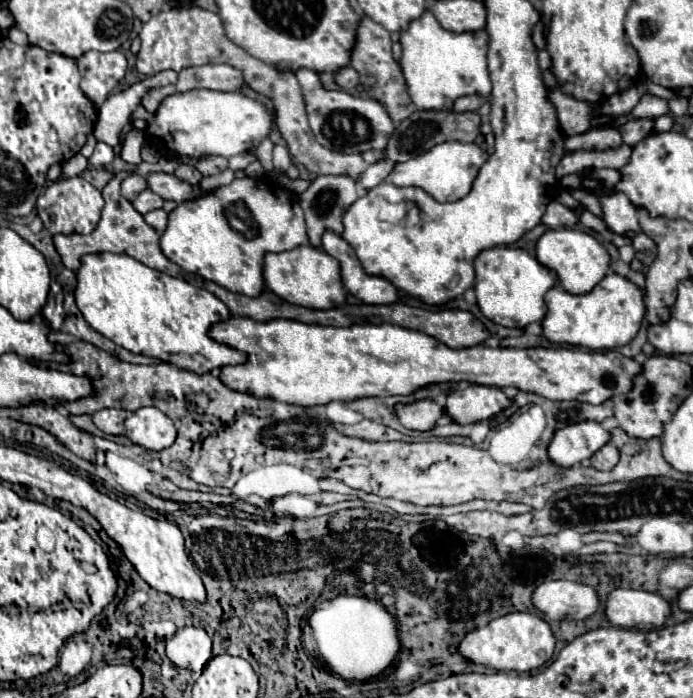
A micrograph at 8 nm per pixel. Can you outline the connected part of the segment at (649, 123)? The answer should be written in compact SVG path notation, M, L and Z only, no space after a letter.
M631 118L617 128L623 136L623 142L635 146L639 140L649 136L655 130L655 122L651 118Z

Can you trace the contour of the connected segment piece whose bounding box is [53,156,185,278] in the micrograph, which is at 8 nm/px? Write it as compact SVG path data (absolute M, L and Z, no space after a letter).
M163 156L159 159L158 162L149 164L147 162L142 162L133 172L123 171L115 174L107 186L103 188L103 198L105 198L105 208L103 208L103 214L101 214L101 220L97 224L97 228L87 234L87 236L81 236L81 234L71 234L71 236L55 236L55 248L57 252L61 254L61 260L63 264L69 268L69 270L79 270L81 266L81 258L85 254L99 254L99 252L113 252L113 254L127 254L139 262L143 262L145 266L149 268L155 268L159 272L165 272L169 276L177 276L177 278L185 278L185 272L169 262L169 258L165 258L165 254L161 252L161 246L159 246L159 234L147 226L143 222L143 216L137 214L137 210L131 206L131 202L127 198L123 198L121 194L121 182L130 174L136 173L141 176L147 177L149 174L154 172L165 172L173 174L174 171L179 166L179 162L175 157L172 156Z

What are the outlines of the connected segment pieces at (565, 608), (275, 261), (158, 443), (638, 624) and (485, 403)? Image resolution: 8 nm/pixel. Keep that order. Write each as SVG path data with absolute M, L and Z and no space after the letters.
M555 580L537 586L533 604L549 620L585 620L599 610L599 596L591 586Z
M297 246L287 252L267 254L263 276L265 276L265 286L269 290L273 290L279 298L283 298L291 304L297 304L297 306L329 310L329 308L343 306L347 300L339 262L333 256L329 256L323 250L317 250L313 246Z
M139 408L131 412L125 420L125 429L131 442L147 450L165 450L177 438L177 430L171 418L167 418L157 408Z
M619 588L609 594L605 614L611 624L621 628L655 630L671 618L671 604L653 592Z
M471 384L463 390L455 390L447 398L447 414L457 424L473 424L479 420L487 420L511 406L511 396L507 396L501 388L477 386Z

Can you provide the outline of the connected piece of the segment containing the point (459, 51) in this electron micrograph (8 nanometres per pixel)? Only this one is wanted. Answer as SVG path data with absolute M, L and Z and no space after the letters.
M425 10L421 18L413 20L411 26L401 32L401 68L417 110L451 110L453 102L461 96L489 96L491 80L487 72L487 44L489 36L485 30L463 34L449 32L429 10Z

